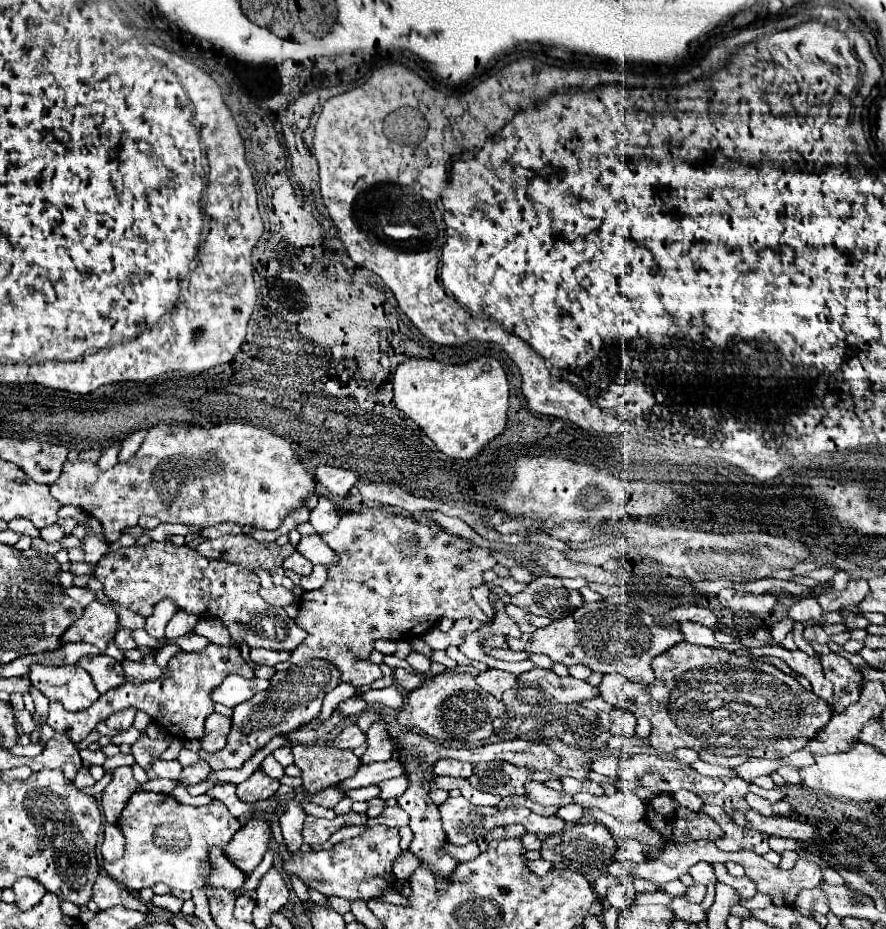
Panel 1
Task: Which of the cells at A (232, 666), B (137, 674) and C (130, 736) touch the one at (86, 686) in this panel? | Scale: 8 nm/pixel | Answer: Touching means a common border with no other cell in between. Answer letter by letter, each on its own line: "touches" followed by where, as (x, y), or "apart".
A: touches (73, 711)
B: apart
C: apart

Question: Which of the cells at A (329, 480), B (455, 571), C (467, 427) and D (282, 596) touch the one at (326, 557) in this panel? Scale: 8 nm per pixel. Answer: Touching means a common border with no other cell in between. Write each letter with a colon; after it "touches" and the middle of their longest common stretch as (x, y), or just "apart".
A: apart
B: touches (331, 550)
C: apart
D: apart

